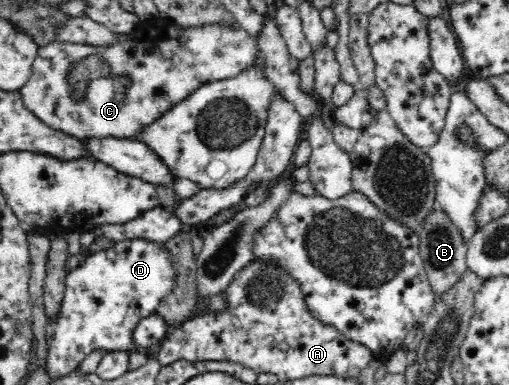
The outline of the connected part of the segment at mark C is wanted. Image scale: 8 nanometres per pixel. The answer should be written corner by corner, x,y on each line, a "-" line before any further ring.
160,16
142,20
132,32
105,46
55,40
39,47
30,79
20,94
25,106
56,131
82,141
107,137
141,141
143,129
163,116
164,112
181,104
205,83
237,76
254,64
259,55
258,40
237,24
183,27

